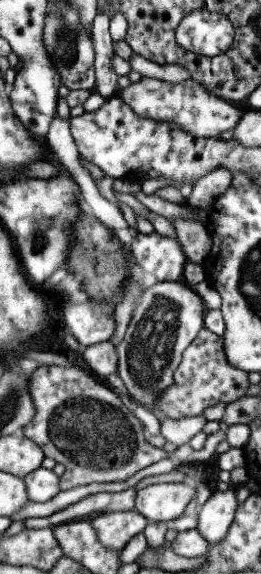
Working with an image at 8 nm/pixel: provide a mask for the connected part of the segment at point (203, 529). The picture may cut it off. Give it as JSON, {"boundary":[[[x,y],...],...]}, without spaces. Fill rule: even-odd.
{"boundary":[[[234,486],[225,491],[211,493],[197,514],[196,530],[212,546],[217,543],[226,532],[234,518],[238,503]]]}

